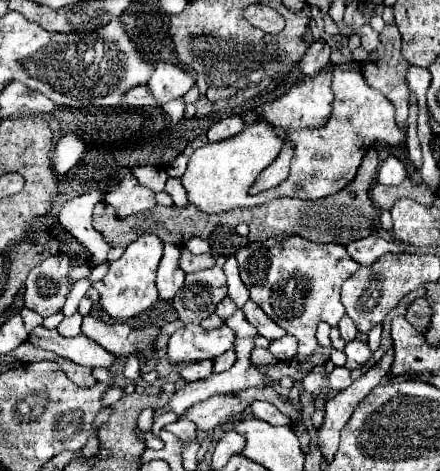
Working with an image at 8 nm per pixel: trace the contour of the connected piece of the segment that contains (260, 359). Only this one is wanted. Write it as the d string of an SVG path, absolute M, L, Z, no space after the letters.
M254 347L252 349L252 355L250 355L250 361L252 365L268 365L268 363L276 363L278 359L268 351L268 349L260 349L260 347Z

